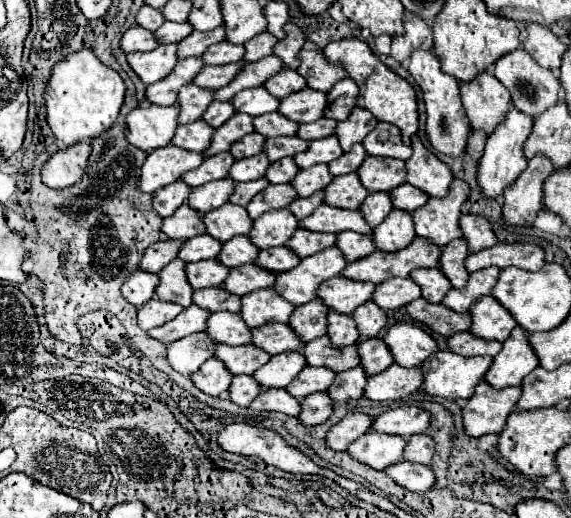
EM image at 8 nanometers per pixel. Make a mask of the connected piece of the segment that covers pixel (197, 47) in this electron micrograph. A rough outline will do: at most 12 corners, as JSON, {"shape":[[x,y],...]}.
{"shape":[[224,27],[192,31],[178,43],[178,59],[200,57],[224,41]]}

